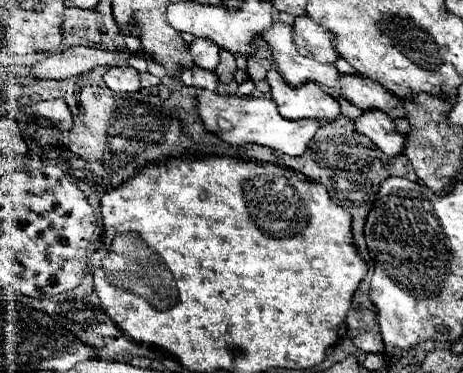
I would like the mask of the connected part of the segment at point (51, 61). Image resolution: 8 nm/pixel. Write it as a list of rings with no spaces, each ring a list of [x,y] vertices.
[[[74,45],[62,53],[48,55],[42,61],[34,63],[30,73],[34,79],[70,79],[80,73],[88,73],[98,65],[108,65],[108,67],[128,65],[128,61],[132,57],[138,57],[144,61],[154,61],[148,53],[140,53],[140,51],[130,51],[130,49],[104,51],[100,47]]]

